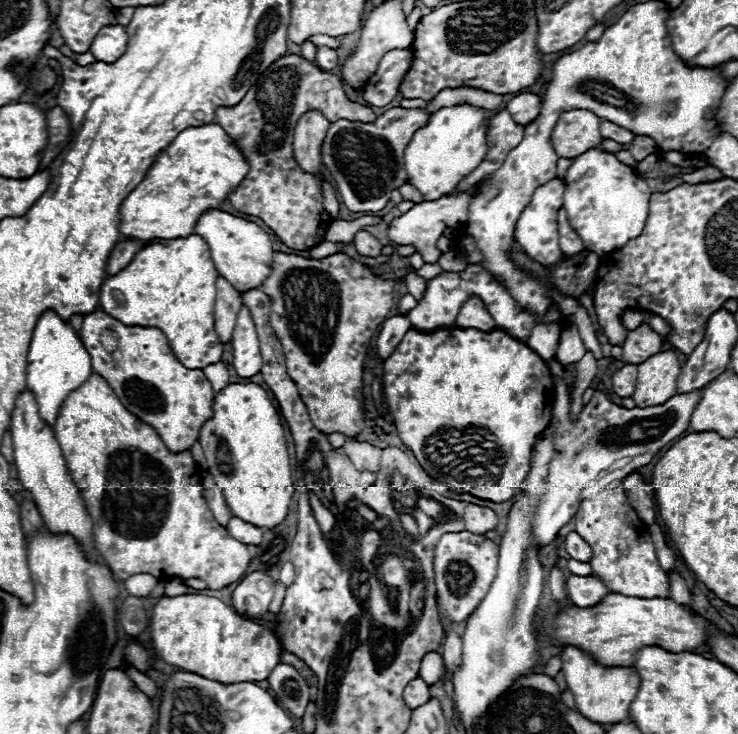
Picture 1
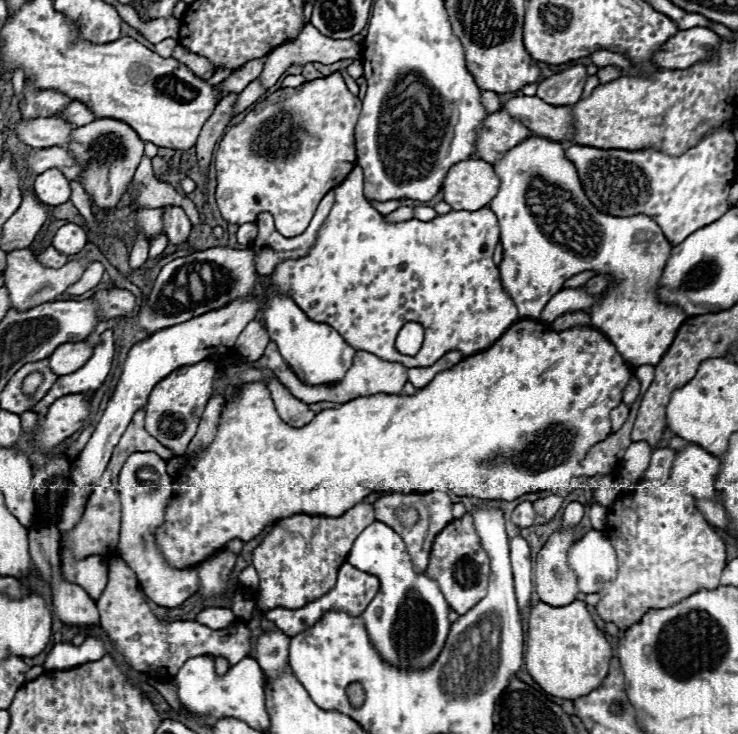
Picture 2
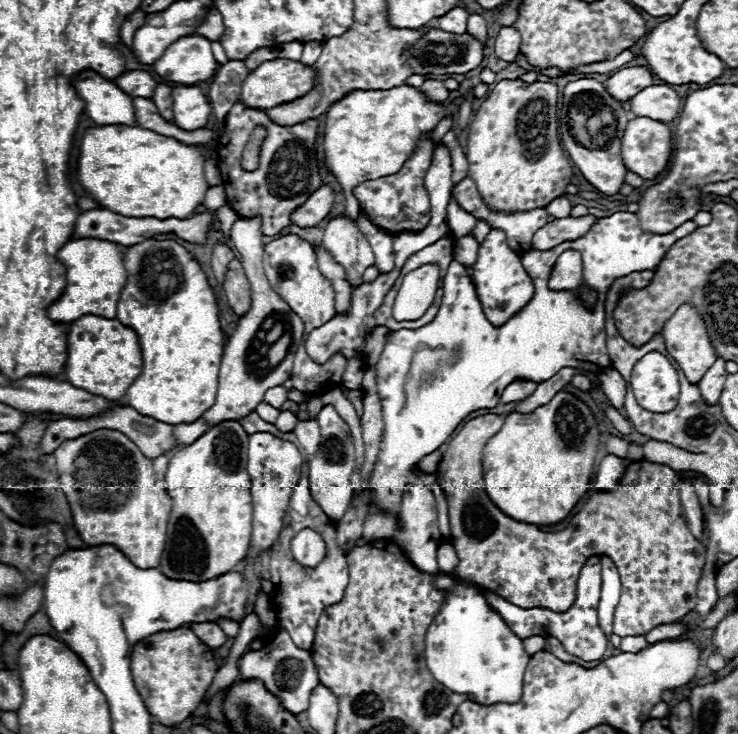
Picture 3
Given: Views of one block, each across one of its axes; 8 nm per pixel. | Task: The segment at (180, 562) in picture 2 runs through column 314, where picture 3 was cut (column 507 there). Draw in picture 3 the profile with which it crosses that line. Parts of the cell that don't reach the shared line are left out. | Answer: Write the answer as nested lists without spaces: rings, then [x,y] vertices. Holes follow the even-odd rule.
[[[564,390],[528,414],[512,412],[482,452],[486,494],[514,520],[538,526],[556,524],[586,494],[598,440],[600,432],[590,408]]]

